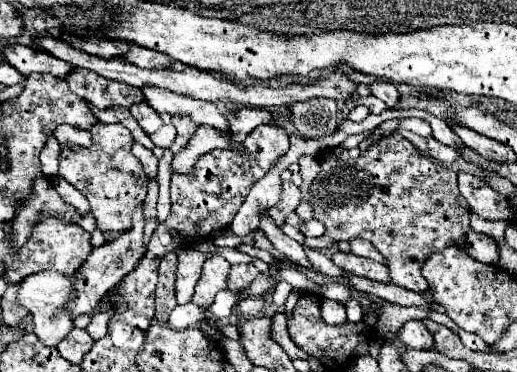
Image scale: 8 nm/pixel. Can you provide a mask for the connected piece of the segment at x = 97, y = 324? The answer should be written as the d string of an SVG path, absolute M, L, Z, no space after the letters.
M97 312L97 314L93 314L91 316L91 322L89 322L89 326L85 328L87 332L89 332L89 336L93 338L93 340L99 340L99 338L103 338L107 332L109 332L109 328L107 328L107 322L111 320L111 314L107 314L107 312Z

